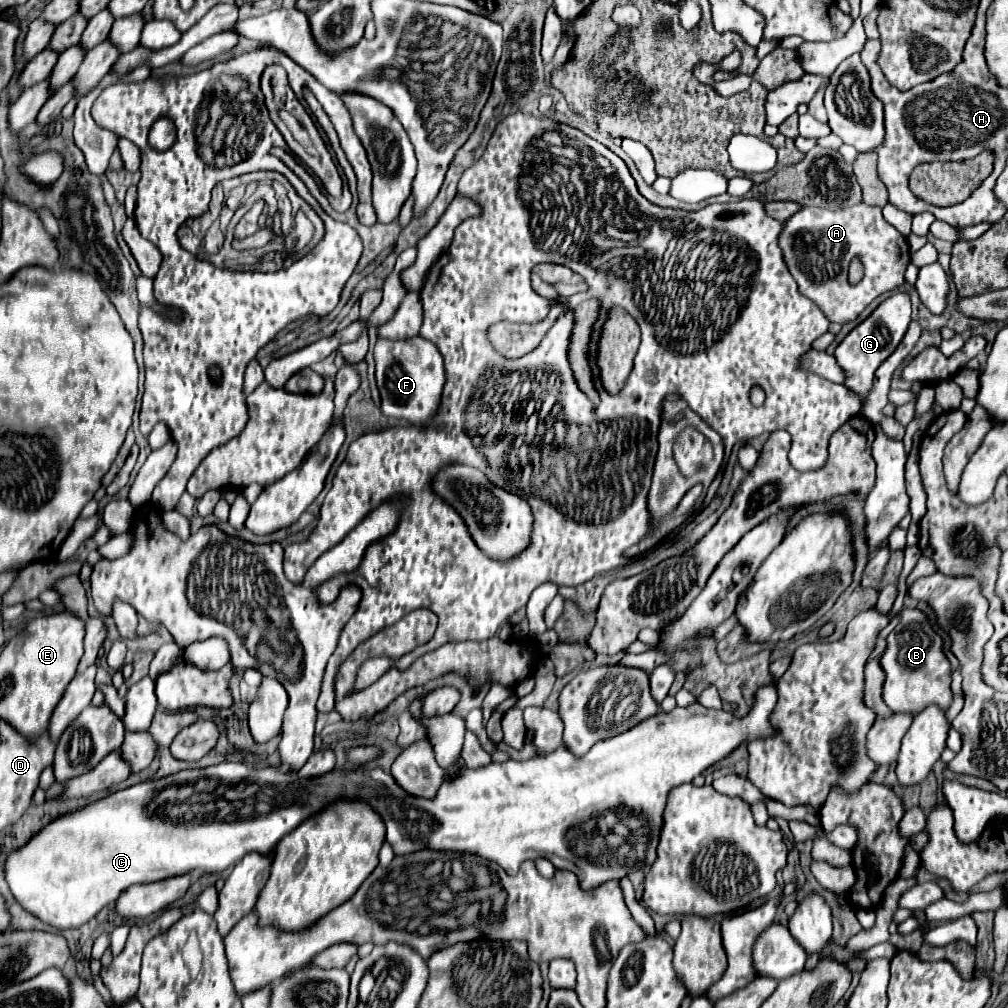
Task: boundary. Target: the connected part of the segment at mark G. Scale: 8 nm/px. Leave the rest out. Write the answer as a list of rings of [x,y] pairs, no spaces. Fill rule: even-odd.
[[[895,293],[889,299],[885,299],[865,321],[861,321],[849,335],[837,345],[835,349],[835,359],[837,363],[847,371],[847,381],[845,385],[853,389],[861,401],[865,399],[867,391],[871,389],[873,375],[877,367],[897,349],[899,341],[903,339],[907,327],[911,321],[911,297],[909,293]]]

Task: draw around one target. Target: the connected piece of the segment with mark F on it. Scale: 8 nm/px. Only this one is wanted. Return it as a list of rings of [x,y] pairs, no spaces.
[[[411,337],[403,341],[377,339],[375,345],[377,387],[381,393],[381,413],[391,419],[405,419],[413,425],[427,425],[433,421],[441,407],[441,391],[445,383],[443,357],[429,341]]]

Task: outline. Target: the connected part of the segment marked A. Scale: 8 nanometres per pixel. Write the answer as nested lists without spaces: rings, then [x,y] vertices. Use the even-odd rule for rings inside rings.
[[[865,203],[839,211],[803,207],[783,223],[779,247],[799,291],[817,303],[829,321],[839,325],[853,321],[877,295],[903,285],[903,275],[911,261],[907,237],[883,219],[879,207]],[[855,255],[863,259],[865,277],[861,283],[849,285],[847,267]]]

